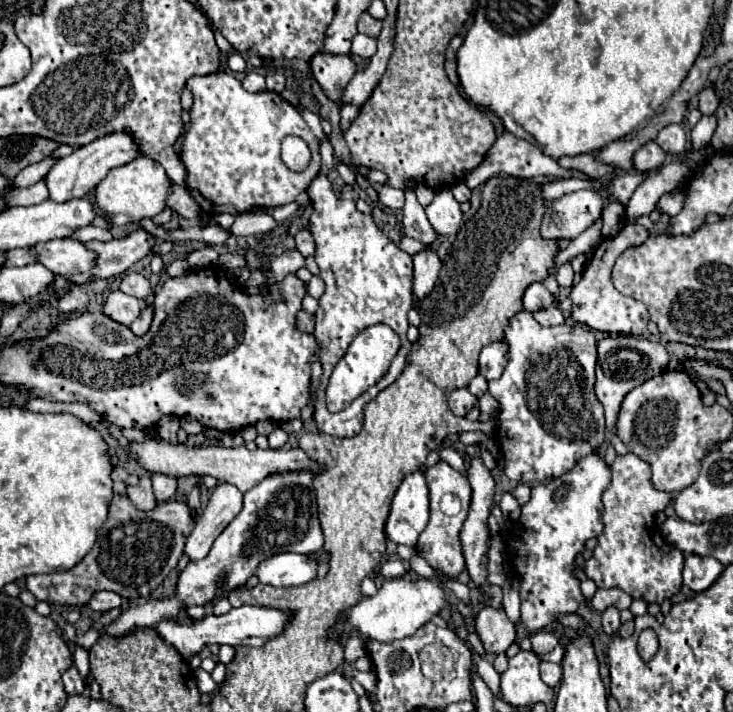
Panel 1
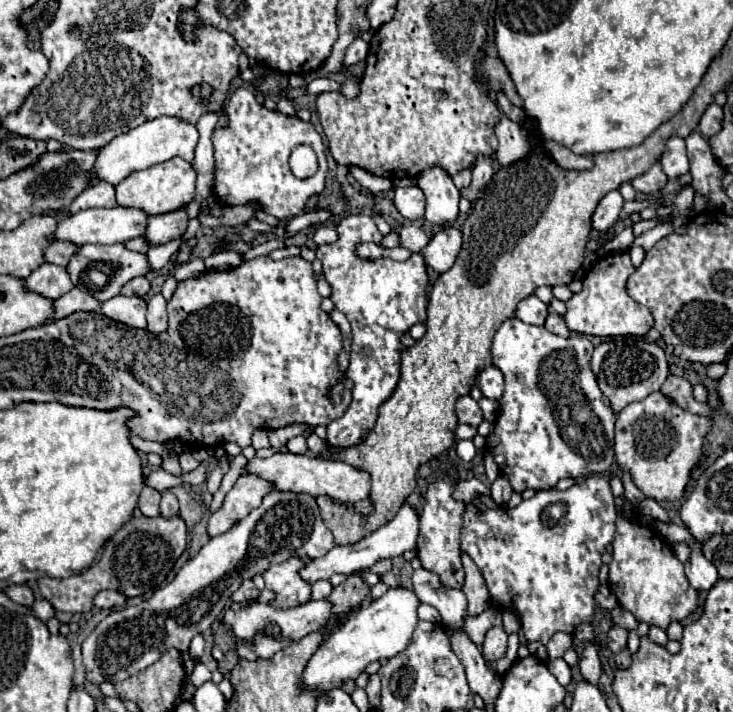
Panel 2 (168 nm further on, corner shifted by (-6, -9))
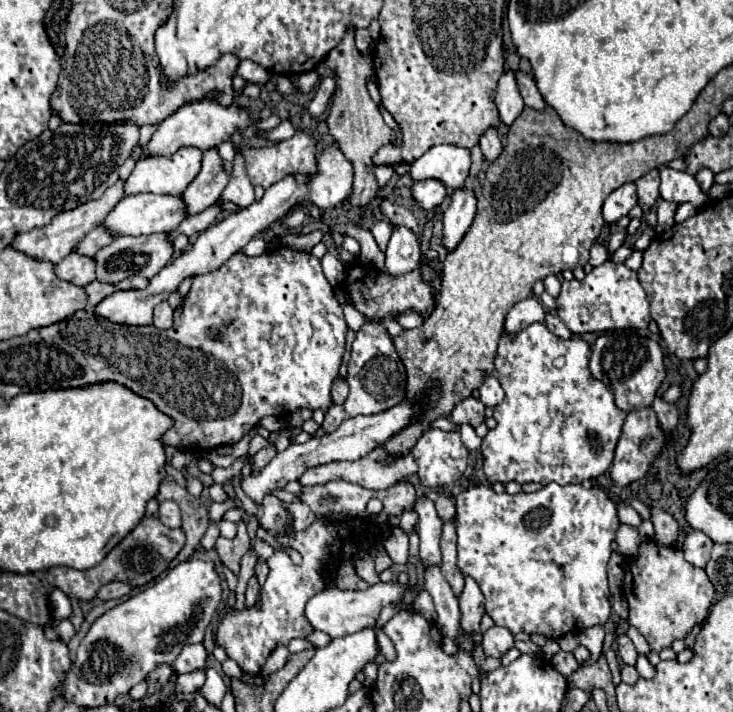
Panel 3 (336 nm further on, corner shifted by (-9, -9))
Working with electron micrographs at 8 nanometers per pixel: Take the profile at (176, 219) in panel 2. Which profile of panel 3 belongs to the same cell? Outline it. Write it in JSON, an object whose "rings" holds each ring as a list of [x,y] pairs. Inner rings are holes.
{"rings":[[[209,148],[203,152],[203,168],[197,174],[197,178],[187,186],[183,192],[183,204],[187,218],[201,214],[211,204],[215,204],[227,186],[229,176],[225,174],[221,166],[221,158],[217,154],[217,148]]]}

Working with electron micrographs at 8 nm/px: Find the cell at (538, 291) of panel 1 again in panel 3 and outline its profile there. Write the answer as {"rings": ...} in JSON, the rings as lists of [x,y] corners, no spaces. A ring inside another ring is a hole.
{"rings":[[[529,296],[511,308],[511,312],[505,318],[505,332],[519,332],[521,328],[533,322],[543,322],[543,320],[545,320],[543,304],[535,296]]]}

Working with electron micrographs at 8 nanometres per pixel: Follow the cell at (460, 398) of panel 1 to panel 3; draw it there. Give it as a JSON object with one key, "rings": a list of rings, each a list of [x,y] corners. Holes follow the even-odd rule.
{"rings":[[[471,396],[471,398],[465,398],[463,402],[459,402],[453,408],[453,412],[449,414],[449,418],[455,424],[469,424],[469,426],[477,428],[479,424],[485,422],[485,406]]]}

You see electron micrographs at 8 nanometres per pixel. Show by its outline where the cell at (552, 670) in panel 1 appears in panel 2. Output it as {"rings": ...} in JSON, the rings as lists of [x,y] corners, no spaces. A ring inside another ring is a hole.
{"rings":[[[562,658],[548,660],[548,668],[550,668],[550,672],[554,674],[554,678],[556,678],[562,686],[568,686],[568,684],[570,684],[570,680],[572,680],[572,670],[570,670],[570,666],[568,666]]]}

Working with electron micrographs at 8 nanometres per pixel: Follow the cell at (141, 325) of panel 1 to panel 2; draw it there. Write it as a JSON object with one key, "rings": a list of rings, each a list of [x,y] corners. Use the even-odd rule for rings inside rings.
{"rings":[[[154,294],[148,298],[148,330],[150,332],[164,332],[168,328],[168,314],[166,314],[166,300],[162,294]]]}

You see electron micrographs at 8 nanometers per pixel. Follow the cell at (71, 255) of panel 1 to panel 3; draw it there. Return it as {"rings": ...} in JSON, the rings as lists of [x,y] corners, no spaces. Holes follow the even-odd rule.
{"rings":[[[149,234],[149,236],[121,236],[115,238],[109,246],[97,250],[93,256],[97,268],[95,268],[95,280],[107,282],[117,286],[125,278],[133,276],[143,276],[143,278],[153,278],[173,256],[173,244],[167,240],[167,234]],[[113,260],[113,268],[109,268],[109,262]]]}

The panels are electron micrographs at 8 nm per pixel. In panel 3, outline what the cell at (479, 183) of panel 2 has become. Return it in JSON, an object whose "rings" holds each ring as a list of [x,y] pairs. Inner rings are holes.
{"rings":[[[487,130],[485,136],[481,138],[479,146],[481,146],[483,158],[485,158],[487,162],[491,162],[491,164],[493,164],[493,160],[497,160],[497,156],[501,154],[501,148],[503,148],[503,146],[501,146],[501,140],[499,140],[499,136],[497,136],[497,130]]]}

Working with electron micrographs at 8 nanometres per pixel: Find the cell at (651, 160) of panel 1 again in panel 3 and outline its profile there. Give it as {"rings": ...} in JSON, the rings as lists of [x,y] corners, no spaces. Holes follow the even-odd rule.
{"rings":[[[651,170],[649,174],[641,176],[637,182],[637,196],[639,206],[643,210],[649,210],[659,200],[659,170]]]}

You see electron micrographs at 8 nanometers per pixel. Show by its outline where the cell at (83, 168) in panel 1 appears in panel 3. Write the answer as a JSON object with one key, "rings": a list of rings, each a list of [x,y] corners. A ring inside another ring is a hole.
{"rings":[[[201,100],[201,102],[195,102],[195,104],[187,104],[187,106],[179,108],[173,116],[165,118],[157,126],[157,130],[153,132],[149,142],[141,146],[143,148],[141,158],[171,156],[179,148],[199,148],[199,150],[205,152],[211,146],[219,146],[235,130],[241,130],[241,128],[245,128],[249,124],[251,124],[249,114],[245,110],[241,110],[241,108],[235,108],[235,106],[221,106],[221,104],[215,104],[211,100]]]}

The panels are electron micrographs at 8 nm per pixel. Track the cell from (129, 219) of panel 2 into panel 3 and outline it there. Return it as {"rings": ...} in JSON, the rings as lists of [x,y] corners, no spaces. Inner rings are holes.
{"rings":[[[135,194],[129,198],[121,198],[119,204],[105,216],[101,226],[115,236],[147,236],[157,232],[169,232],[185,220],[183,200],[181,196],[157,196],[157,194]]]}

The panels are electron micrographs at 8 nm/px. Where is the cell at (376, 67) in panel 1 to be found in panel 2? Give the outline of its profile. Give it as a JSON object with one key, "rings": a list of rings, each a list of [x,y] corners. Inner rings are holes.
{"rings":[[[314,78],[312,82],[308,82],[306,86],[306,94],[322,94],[322,92],[340,92],[340,84],[332,82],[328,78]]]}

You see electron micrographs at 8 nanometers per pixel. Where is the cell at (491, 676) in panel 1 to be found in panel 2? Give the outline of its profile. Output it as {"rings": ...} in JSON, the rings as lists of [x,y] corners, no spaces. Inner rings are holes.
{"rings":[[[416,568],[412,574],[414,592],[420,602],[432,604],[442,614],[442,622],[452,628],[464,626],[466,620],[466,596],[458,588],[444,586],[440,576],[426,568]]]}

